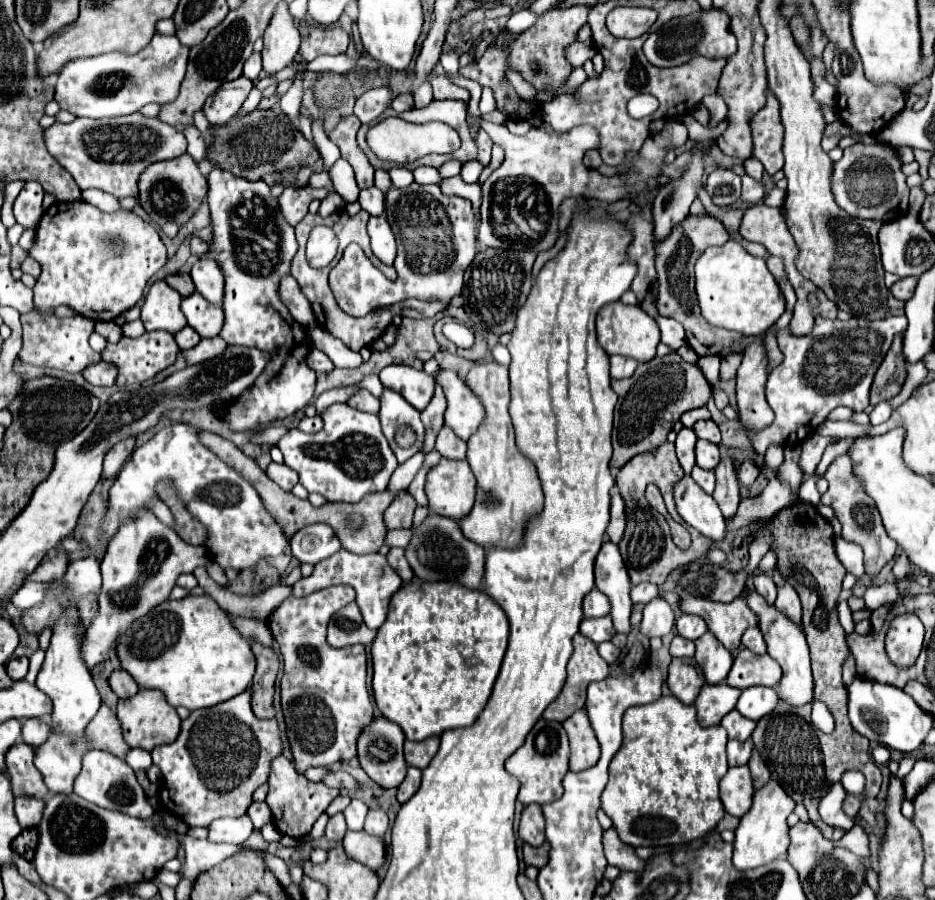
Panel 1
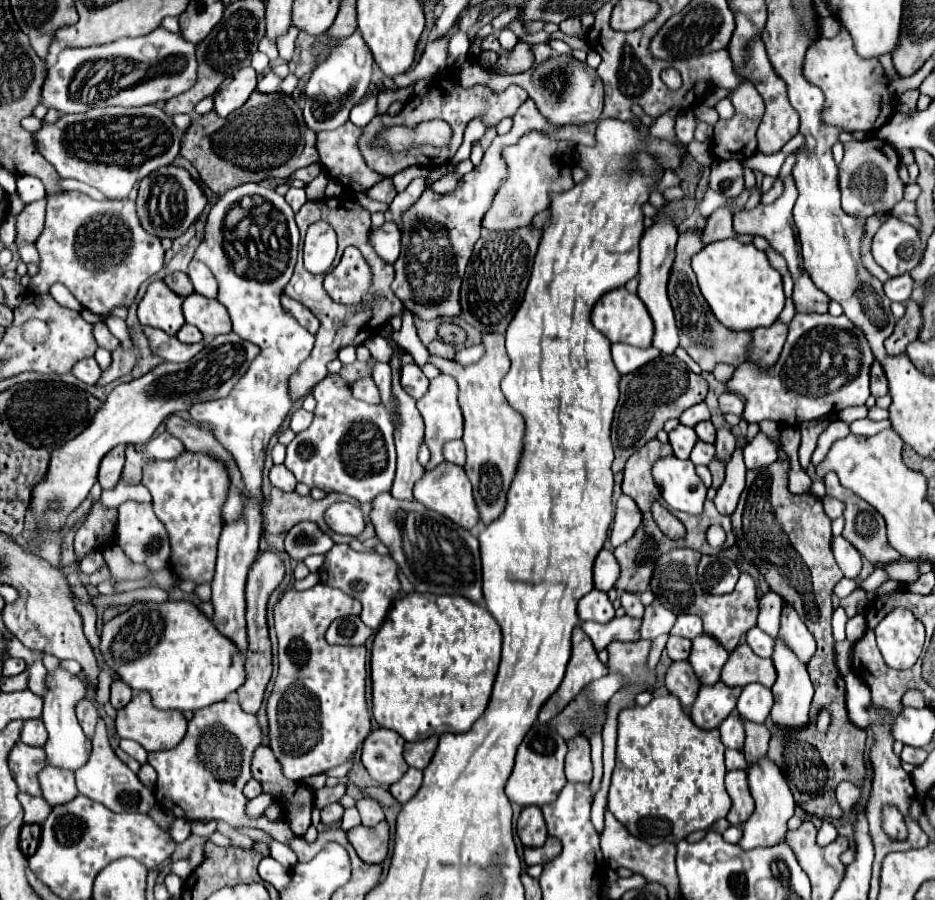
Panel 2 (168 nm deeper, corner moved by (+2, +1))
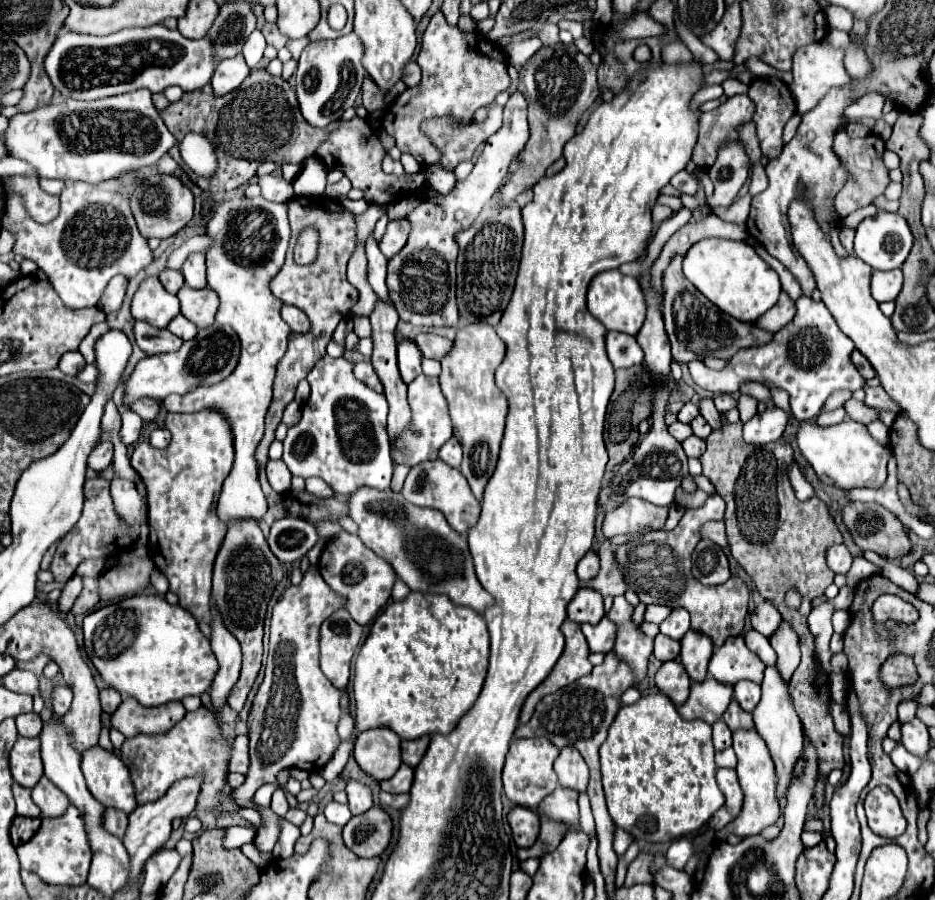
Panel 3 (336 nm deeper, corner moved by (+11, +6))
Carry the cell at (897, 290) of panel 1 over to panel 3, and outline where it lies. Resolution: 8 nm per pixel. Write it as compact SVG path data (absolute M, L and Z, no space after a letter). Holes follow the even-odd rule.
M901 269L875 271L873 273L873 281L871 281L873 299L879 301L879 303L883 303L883 301L895 301L897 295L901 293L901 283L903 283Z

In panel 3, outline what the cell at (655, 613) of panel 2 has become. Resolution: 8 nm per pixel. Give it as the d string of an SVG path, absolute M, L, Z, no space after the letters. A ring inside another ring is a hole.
M647 605L643 619L645 619L647 623L657 623L657 625L659 625L669 613L671 613L671 609L665 607L665 605Z

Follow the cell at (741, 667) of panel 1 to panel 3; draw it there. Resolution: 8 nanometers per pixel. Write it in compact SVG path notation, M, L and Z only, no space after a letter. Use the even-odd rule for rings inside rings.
M729 637L723 647L719 647L711 661L709 661L709 673L727 685L735 685L741 679L749 679L755 683L761 683L763 679L765 663L753 655L745 643L743 637Z

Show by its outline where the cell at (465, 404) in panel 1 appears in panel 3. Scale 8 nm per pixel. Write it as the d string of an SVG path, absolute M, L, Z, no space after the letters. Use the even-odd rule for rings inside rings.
M419 375L415 381L409 383L409 405L411 405L411 427L397 439L397 449L393 453L395 463L407 463L407 465L417 465L421 461L437 459L437 453L445 441L451 439L453 429L451 429L451 419L449 419L449 409L445 403L445 397L439 389L439 379L437 377L427 377Z

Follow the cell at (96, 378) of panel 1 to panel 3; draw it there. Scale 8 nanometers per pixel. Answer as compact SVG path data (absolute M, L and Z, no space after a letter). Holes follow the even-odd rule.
M71 351L71 353L65 353L59 361L59 369L67 375L77 375L81 369L85 367L85 359L79 351Z

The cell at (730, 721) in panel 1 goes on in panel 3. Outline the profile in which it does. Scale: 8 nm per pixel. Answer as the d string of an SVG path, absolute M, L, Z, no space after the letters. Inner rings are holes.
M719 719L719 721L713 723L712 740L714 748L717 749L717 751L723 751L723 749L727 749L727 747L731 745L731 731L729 731L729 727L725 725L723 719Z

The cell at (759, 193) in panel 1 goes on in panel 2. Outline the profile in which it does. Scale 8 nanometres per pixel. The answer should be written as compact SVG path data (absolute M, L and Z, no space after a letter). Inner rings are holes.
M728 206L724 208L718 208L708 220L706 220L706 226L702 230L702 244L710 244L710 242L716 242L716 240L726 240L726 238L736 238L736 240L742 240L742 242L752 242L750 236L740 236L734 232L732 228L732 210Z

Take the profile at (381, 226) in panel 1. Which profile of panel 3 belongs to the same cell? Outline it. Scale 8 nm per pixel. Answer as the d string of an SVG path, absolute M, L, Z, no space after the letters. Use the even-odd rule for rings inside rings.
M395 219L395 221L389 221L387 225L387 231L383 235L383 239L379 241L379 249L381 253L391 259L395 253L401 251L401 247L405 245L407 241L407 235L409 235L409 221L405 219Z

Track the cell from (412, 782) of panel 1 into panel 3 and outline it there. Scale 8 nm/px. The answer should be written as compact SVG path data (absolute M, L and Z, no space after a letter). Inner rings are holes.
M403 763L391 779L381 781L381 789L389 793L409 793L411 783L413 783L413 767Z

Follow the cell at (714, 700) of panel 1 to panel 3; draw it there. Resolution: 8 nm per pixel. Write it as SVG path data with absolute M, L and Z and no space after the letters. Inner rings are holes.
M713 677L701 683L691 683L689 699L679 707L683 719L701 719L705 723L715 723L727 711L733 699L733 687L725 685Z

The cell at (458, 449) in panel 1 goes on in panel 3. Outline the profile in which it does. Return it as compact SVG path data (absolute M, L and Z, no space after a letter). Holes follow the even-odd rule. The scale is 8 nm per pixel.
M451 437L439 451L439 459L443 459L447 465L451 467L459 467L461 465L461 445L455 437Z

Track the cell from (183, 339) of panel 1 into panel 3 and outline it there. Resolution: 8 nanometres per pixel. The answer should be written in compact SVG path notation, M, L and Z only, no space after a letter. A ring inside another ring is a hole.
M177 315L171 323L169 323L169 327L167 327L173 335L177 335L177 337L181 337L181 339L193 339L195 335L197 335L197 327L189 321L189 319L185 319L183 315Z

